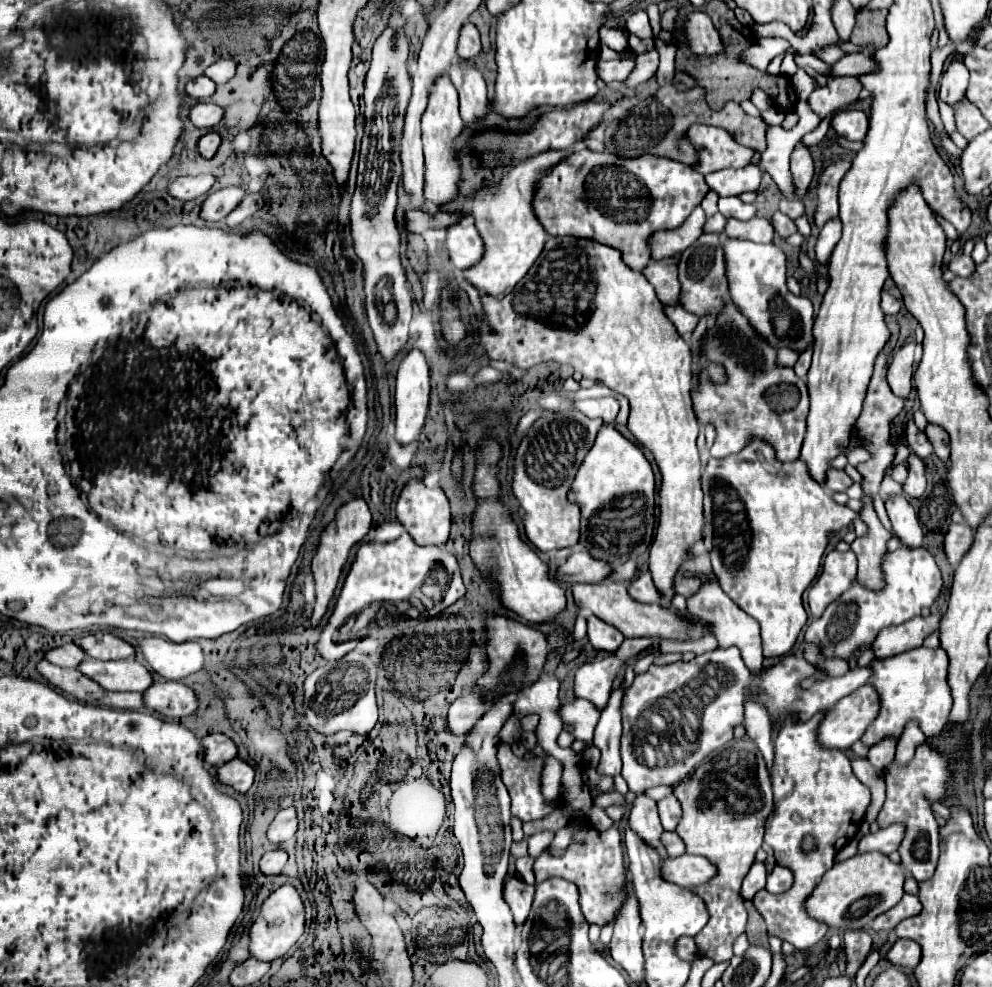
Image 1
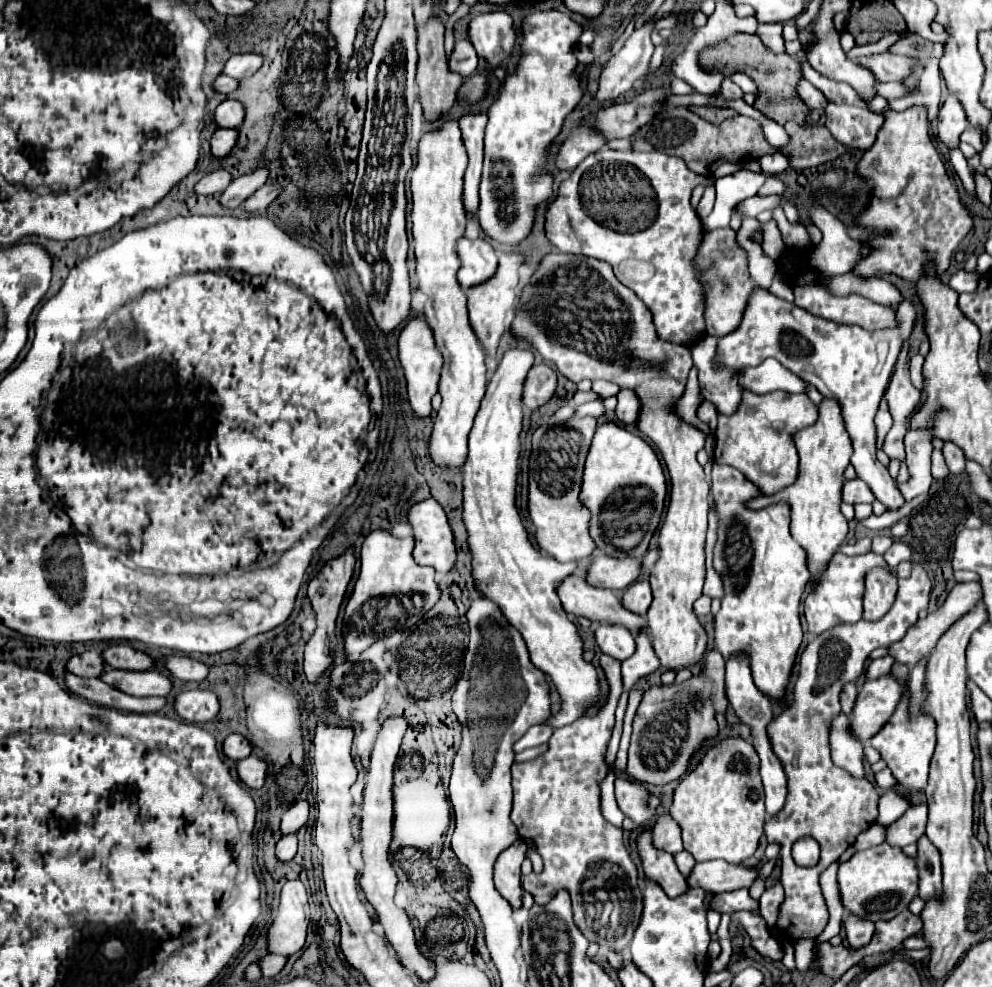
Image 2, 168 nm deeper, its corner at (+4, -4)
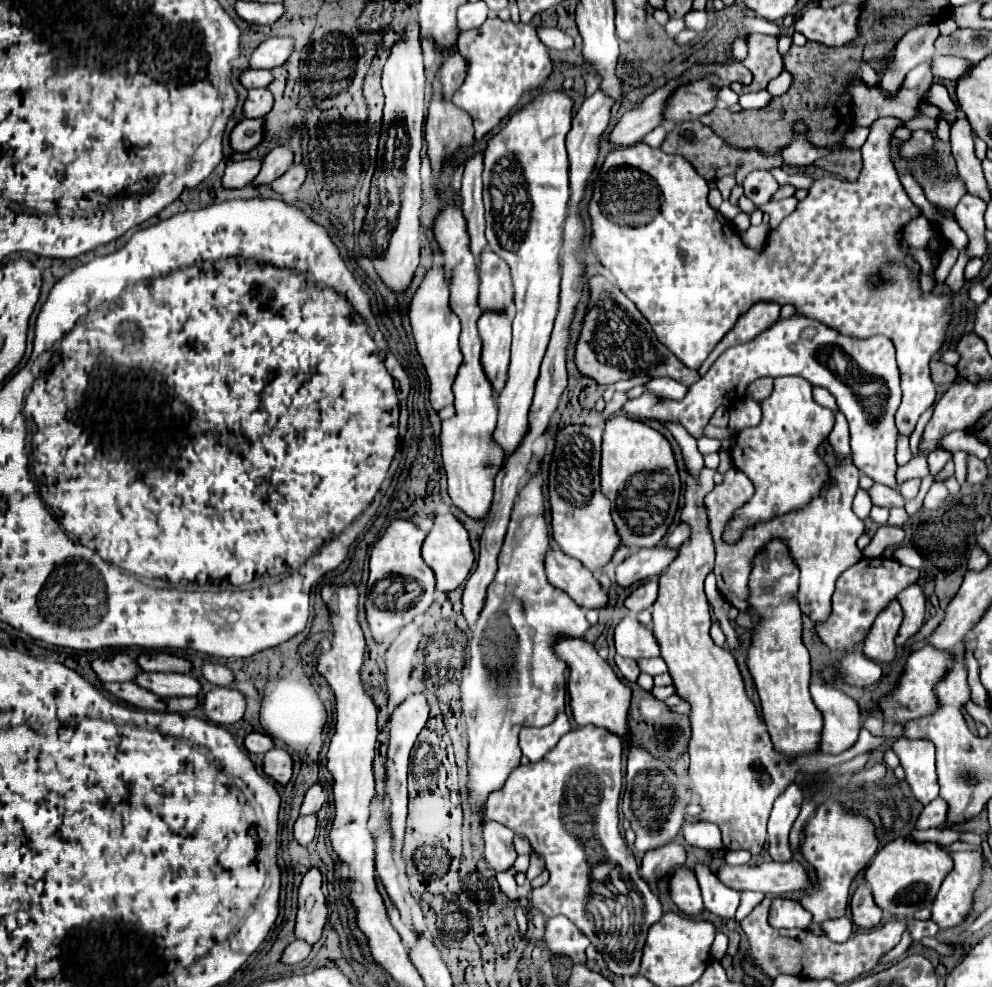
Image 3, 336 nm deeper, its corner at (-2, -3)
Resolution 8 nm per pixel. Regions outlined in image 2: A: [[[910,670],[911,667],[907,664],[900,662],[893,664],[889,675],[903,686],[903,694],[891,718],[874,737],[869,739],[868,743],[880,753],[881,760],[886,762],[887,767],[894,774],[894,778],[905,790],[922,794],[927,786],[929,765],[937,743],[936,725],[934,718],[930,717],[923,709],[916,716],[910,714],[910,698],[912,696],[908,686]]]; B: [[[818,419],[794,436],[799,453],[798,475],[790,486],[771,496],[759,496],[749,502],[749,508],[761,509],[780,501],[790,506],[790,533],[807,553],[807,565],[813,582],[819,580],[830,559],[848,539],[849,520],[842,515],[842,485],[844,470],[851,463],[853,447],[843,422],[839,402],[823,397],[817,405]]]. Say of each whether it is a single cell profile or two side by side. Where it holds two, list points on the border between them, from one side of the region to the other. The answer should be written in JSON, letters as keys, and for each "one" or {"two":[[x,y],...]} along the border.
{"A":"one","B":"one"}

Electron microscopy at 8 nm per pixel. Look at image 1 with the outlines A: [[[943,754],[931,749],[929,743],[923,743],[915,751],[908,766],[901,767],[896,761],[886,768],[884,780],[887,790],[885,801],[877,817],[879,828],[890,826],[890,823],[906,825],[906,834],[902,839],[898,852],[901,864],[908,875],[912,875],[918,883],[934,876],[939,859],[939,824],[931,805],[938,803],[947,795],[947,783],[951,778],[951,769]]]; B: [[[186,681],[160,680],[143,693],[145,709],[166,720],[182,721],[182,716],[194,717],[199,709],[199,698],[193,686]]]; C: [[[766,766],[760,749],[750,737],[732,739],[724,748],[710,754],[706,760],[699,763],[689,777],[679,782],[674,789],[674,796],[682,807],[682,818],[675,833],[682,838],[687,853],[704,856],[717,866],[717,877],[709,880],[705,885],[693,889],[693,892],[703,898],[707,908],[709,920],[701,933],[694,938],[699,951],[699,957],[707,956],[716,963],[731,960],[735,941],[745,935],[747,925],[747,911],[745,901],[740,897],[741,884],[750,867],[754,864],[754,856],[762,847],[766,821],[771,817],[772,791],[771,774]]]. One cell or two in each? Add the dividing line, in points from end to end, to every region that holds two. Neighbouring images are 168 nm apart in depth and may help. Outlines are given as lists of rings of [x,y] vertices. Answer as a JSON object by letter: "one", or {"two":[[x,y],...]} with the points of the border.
{"A":"one","B":"one","C":"one"}

